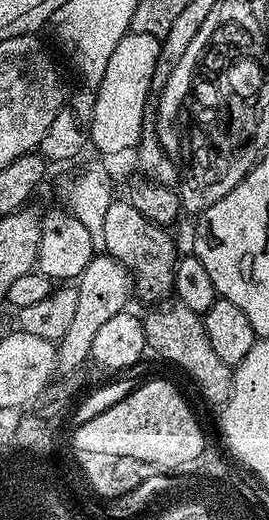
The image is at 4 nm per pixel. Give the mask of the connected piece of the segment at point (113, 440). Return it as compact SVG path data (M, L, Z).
M145 382L134 388L126 398L119 400L107 412L99 412L95 420L87 420L76 427L73 434L74 451L84 450L92 452L107 452L114 456L131 456L134 460L159 464L164 472L177 472L178 463L187 462L201 449L201 434L198 433L202 423L193 423L189 411L193 408L183 395L169 382Z

